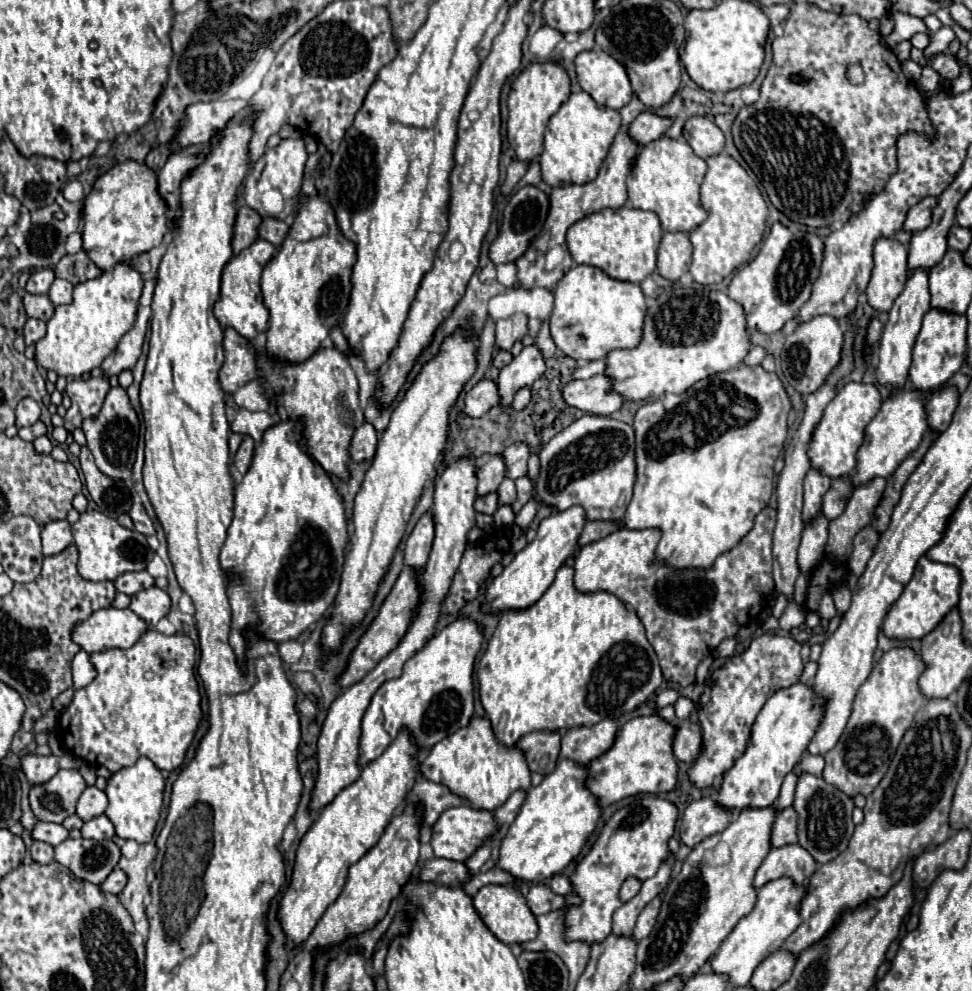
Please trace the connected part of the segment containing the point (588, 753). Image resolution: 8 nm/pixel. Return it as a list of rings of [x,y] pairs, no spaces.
[[[602,720],[592,728],[572,728],[562,736],[558,760],[574,760],[586,766],[596,756],[604,754],[616,736],[616,720]]]

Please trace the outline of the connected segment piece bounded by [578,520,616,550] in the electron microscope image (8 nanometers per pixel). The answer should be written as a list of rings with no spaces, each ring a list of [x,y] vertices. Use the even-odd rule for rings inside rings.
[[[594,520],[594,522],[586,522],[584,524],[584,530],[578,538],[578,550],[584,548],[586,544],[592,544],[592,542],[598,542],[602,538],[606,538],[610,532],[616,530],[616,524],[604,524],[600,520]]]

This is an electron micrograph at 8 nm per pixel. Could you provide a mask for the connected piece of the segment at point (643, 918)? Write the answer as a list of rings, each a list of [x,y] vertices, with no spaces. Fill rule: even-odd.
[[[654,898],[652,902],[648,902],[646,908],[640,912],[636,928],[634,928],[634,938],[638,942],[644,940],[652,932],[654,924],[656,924],[656,918],[658,918],[658,912],[660,912],[660,898]]]

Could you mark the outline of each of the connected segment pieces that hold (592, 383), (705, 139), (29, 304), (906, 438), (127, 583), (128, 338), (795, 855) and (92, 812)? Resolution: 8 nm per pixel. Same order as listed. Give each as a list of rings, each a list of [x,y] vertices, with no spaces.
[[[596,374],[588,380],[572,380],[566,384],[562,398],[568,406],[578,408],[586,414],[610,416],[620,410],[624,400],[620,400],[616,394],[606,394],[606,388],[610,388],[610,380],[602,374]]]
[[[692,116],[686,120],[684,138],[700,158],[716,156],[724,148],[724,134],[704,116]]]
[[[26,292],[24,294],[24,308],[26,308],[30,318],[38,318],[38,320],[44,320],[44,322],[48,322],[50,316],[54,314],[54,304],[46,294]]]
[[[908,388],[908,390],[896,390],[890,394],[890,398],[882,404],[876,418],[866,426],[864,442],[856,456],[856,470],[850,474],[852,488],[860,488],[866,482],[874,478],[890,478],[896,468],[920,446],[924,432],[928,430],[926,424],[926,410],[920,402],[920,392]]]
[[[144,570],[144,572],[126,572],[124,576],[118,576],[114,580],[114,586],[116,586],[116,592],[122,592],[122,594],[136,594],[144,588],[152,588],[154,586],[154,578]]]
[[[144,278],[144,290],[140,296],[140,306],[138,306],[138,316],[136,322],[132,326],[132,330],[128,330],[122,340],[118,342],[116,350],[102,362],[102,370],[104,376],[110,378],[114,374],[120,374],[122,370],[132,370],[140,352],[142,352],[142,344],[144,344],[144,336],[148,330],[148,322],[152,316],[152,296],[154,296],[154,288],[156,288],[158,278]]]
[[[788,844],[784,848],[776,848],[772,850],[762,866],[756,872],[754,878],[754,888],[762,888],[766,882],[778,880],[780,876],[790,878],[796,886],[802,886],[816,870],[816,862],[812,860],[812,856],[808,856],[808,852],[804,852],[804,848],[800,848],[798,844]]]
[[[88,786],[82,794],[80,794],[80,800],[78,800],[78,806],[76,806],[76,814],[82,818],[82,820],[90,820],[94,816],[100,816],[108,806],[108,798],[102,790],[98,790],[96,786]]]

